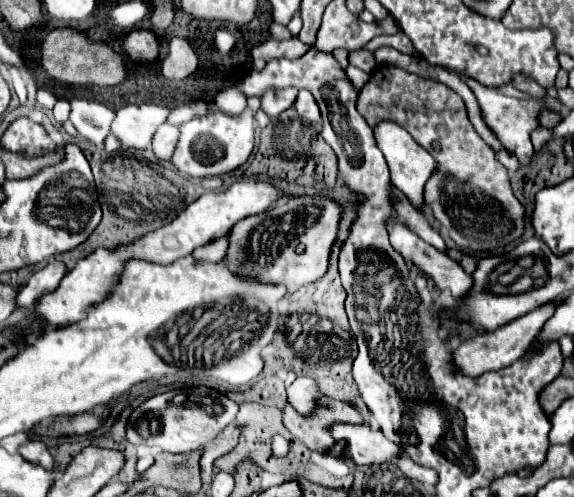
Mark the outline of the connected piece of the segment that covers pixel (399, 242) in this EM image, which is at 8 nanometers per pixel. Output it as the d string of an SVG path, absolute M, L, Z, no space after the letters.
M388 220L388 236L390 236L390 244L400 252L400 256L404 256L404 260L406 260L408 264L416 266L418 272L426 274L426 276L436 284L438 290L450 290L452 296L454 296L454 300L460 300L462 296L468 294L468 290L470 290L470 286L472 286L472 276L466 274L466 272L460 268L458 262L450 260L444 252L438 252L434 246L430 246L430 244L424 242L424 240L420 240L414 232L410 232L410 230L408 230L402 222L398 222L398 220Z

